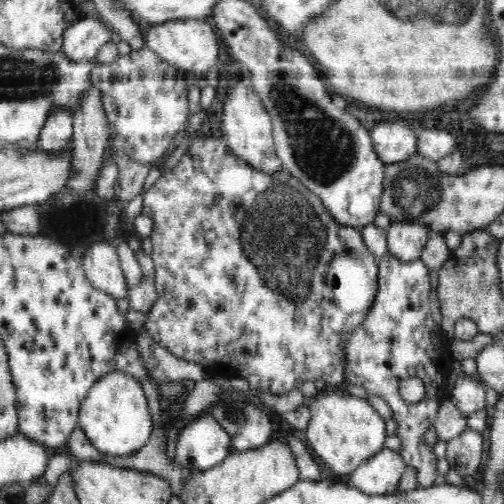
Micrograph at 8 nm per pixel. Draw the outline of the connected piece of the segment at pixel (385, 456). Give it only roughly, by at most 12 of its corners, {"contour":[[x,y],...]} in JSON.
{"contour":[[384,447],[348,475],[369,495],[396,493],[406,467]]}

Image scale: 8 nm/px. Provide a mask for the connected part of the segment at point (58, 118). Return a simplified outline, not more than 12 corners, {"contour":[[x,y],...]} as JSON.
{"contour":[[57,109],[46,120],[38,149],[58,155],[69,148],[73,114]]}

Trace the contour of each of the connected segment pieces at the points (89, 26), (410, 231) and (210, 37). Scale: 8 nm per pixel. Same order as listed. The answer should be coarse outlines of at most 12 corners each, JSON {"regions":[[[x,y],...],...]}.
{"regions":[[[84,15],[63,34],[70,61],[92,61],[112,40],[109,24]],[[391,222],[389,250],[401,262],[421,258],[430,227]],[[201,19],[152,25],[147,46],[189,74],[219,59],[212,27]]]}

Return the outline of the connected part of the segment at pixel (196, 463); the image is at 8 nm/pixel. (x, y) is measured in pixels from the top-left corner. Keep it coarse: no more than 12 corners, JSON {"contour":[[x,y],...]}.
{"contour":[[204,413],[182,428],[174,460],[203,471],[232,451],[230,435]]}

